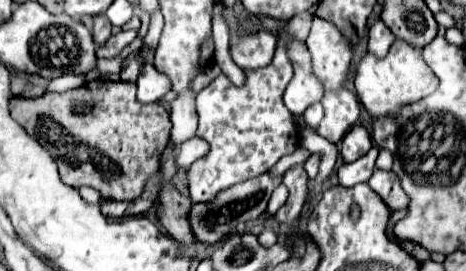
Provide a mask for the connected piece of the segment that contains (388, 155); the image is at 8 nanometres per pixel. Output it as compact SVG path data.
M380 149L379 155L376 159L376 168L390 171L394 162L393 153L386 149Z

